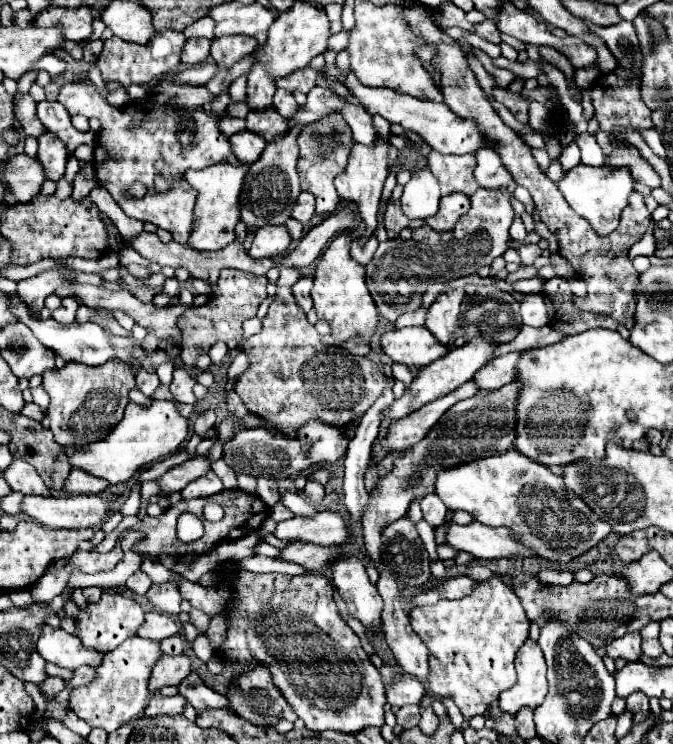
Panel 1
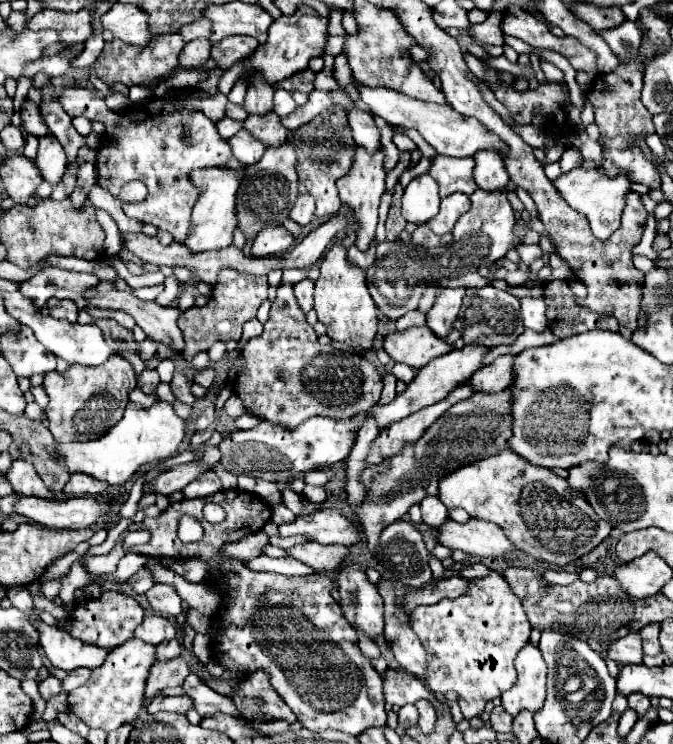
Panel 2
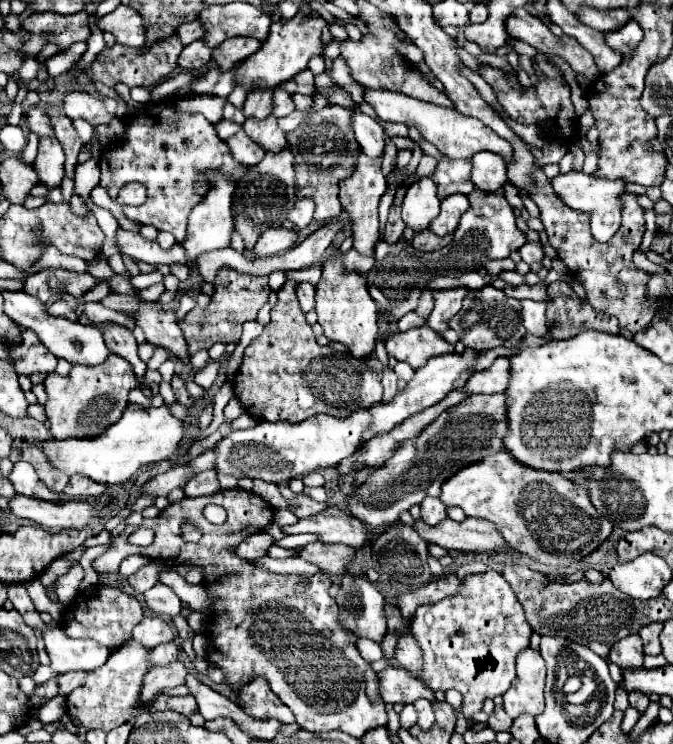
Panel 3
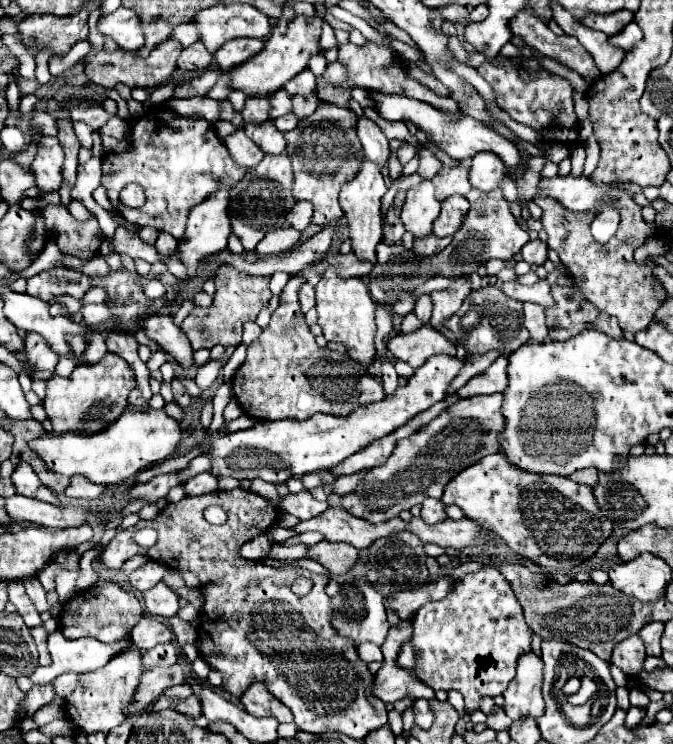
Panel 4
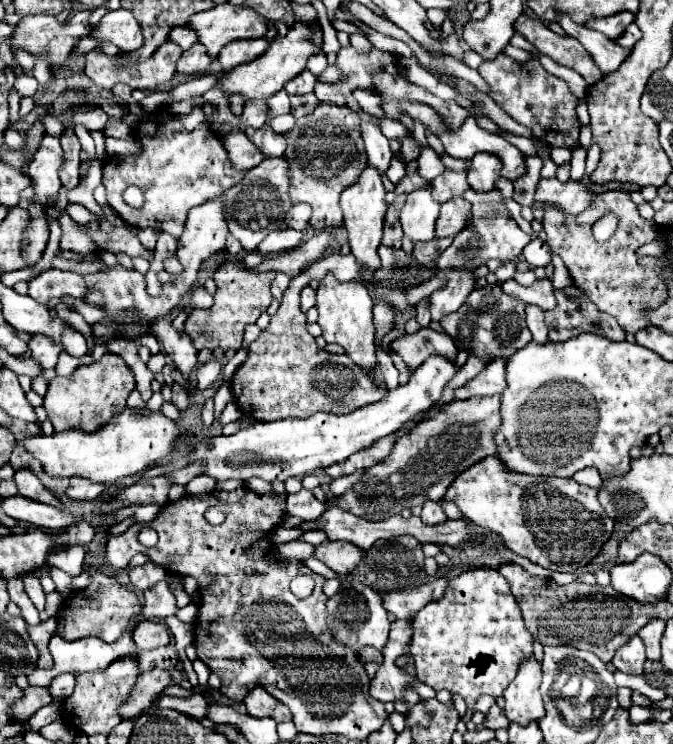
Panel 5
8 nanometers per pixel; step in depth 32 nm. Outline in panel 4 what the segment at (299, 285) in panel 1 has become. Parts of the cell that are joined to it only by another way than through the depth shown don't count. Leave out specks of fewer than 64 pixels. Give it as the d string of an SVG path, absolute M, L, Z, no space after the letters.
M304 284L300 290L300 304L302 304L302 312L308 312L310 308L314 308L314 288L310 284Z

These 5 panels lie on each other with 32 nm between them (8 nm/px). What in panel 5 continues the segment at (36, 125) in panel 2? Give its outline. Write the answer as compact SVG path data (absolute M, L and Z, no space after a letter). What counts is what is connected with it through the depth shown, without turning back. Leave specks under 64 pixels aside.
M44 116L44 124L46 124L46 132L50 136L56 136L56 138L60 138L66 130L64 124L60 122L60 118L54 118L54 116Z

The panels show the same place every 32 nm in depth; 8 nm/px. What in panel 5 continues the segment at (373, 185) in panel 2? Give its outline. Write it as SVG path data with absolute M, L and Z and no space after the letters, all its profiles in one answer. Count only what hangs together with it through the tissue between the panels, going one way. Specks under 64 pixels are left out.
M368 166L362 172L362 176L358 178L358 182L348 186L342 192L342 198L340 198L340 206L342 206L342 212L344 212L344 226L348 230L348 246L350 246L350 252L354 254L354 258L358 260L358 264L364 266L362 280L366 284L376 282L374 272L382 266L380 256L378 256L378 246L380 246L380 240L382 240L384 214L386 214L386 208L388 208L388 204L384 202L384 196L386 196L386 190L382 186L380 174L374 168Z

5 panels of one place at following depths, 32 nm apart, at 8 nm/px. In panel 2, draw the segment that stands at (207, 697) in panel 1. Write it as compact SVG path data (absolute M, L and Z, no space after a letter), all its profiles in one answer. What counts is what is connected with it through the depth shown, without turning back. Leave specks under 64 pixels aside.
M188 674L186 682L182 686L184 686L186 694L194 700L194 708L200 716L214 716L216 712L222 712L222 714L230 714L238 720L246 720L230 698L208 688L196 674Z

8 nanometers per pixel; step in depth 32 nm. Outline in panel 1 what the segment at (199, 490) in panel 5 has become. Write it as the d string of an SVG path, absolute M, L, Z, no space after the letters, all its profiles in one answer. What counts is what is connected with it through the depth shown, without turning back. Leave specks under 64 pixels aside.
M210 470L204 476L200 476L198 480L194 480L192 484L188 484L180 494L184 500L190 500L190 498L206 498L220 490L224 490L224 486L222 486L220 478Z

